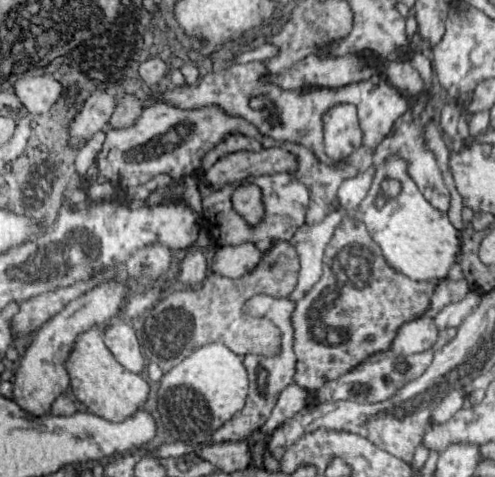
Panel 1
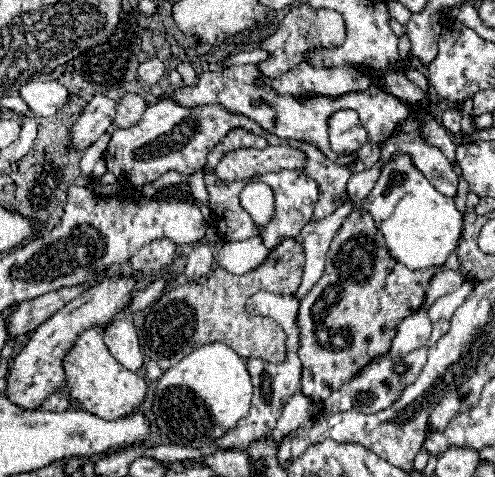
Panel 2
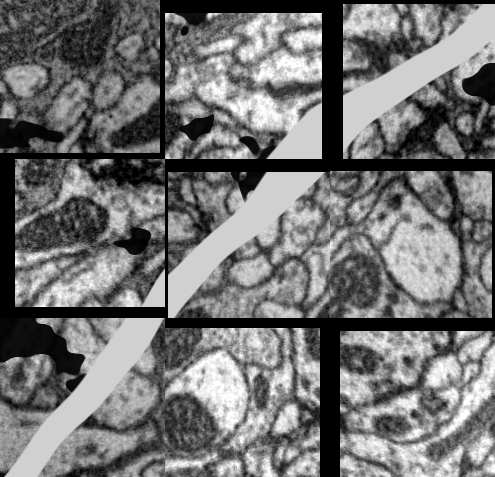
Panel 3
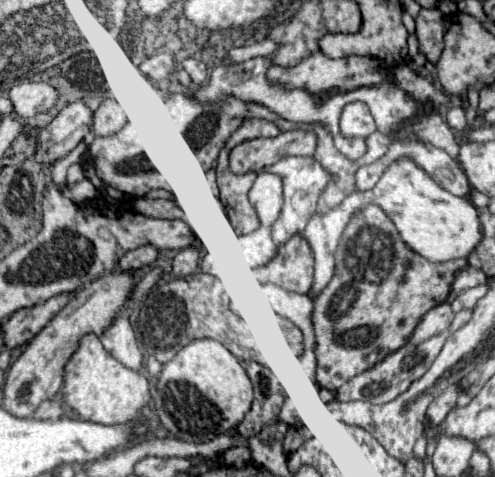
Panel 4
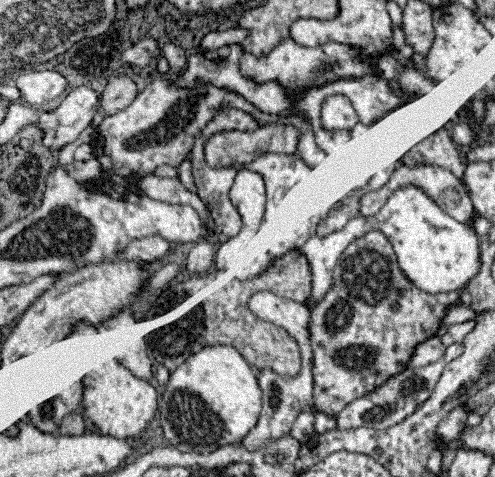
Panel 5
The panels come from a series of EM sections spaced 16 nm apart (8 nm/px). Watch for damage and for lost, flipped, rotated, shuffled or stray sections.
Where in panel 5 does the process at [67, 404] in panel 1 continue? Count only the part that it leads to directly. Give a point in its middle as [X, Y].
[72, 425]

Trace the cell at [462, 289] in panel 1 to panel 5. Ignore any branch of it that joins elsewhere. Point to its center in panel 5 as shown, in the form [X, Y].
[459, 314]

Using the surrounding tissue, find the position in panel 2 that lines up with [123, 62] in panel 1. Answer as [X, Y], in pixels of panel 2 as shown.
[123, 64]

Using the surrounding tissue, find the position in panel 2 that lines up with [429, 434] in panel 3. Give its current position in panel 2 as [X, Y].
[396, 401]

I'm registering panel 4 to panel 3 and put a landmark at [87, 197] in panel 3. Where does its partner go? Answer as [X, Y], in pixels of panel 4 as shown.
[72, 227]

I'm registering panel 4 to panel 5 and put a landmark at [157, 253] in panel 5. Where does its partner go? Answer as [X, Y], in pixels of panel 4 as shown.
[147, 259]

